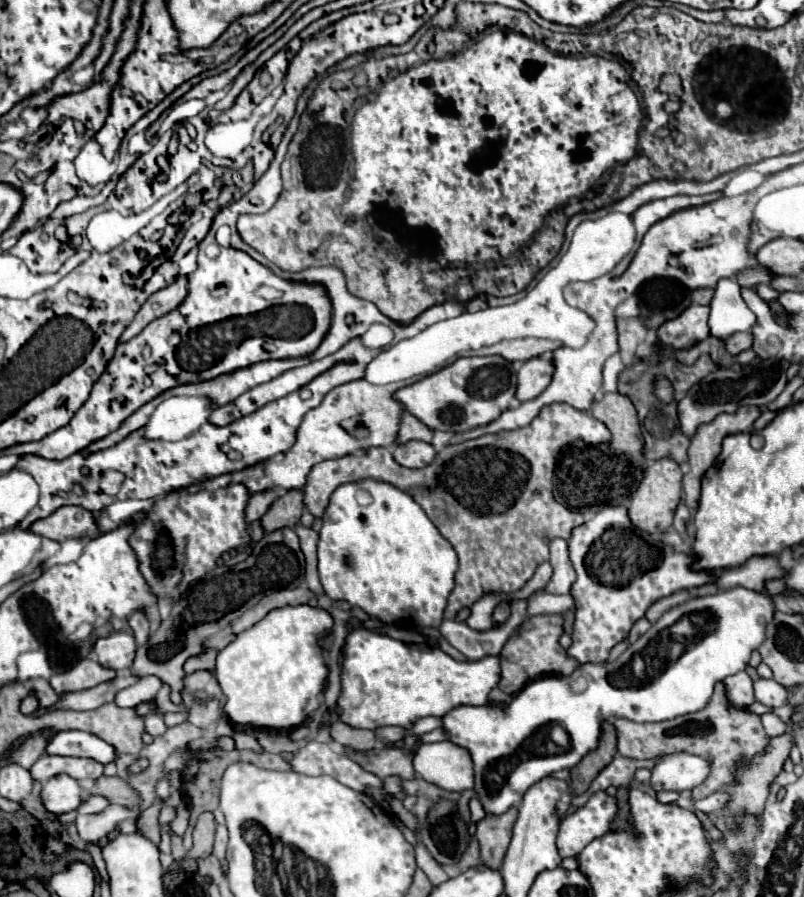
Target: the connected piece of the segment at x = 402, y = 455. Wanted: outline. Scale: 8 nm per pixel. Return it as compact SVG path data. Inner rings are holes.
M410 440L406 444L398 444L392 448L394 460L406 468L424 468L426 464L430 464L436 456L436 450L432 444L428 442L420 442L420 440Z

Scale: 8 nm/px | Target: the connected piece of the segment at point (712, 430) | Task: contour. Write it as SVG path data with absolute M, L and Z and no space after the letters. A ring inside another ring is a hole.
M742 406L738 408L738 412L734 414L722 414L722 416L716 416L710 424L704 424L698 428L698 432L694 434L692 438L692 444L688 448L688 462L690 462L690 472L684 476L682 484L684 484L684 496L686 496L686 504L696 510L698 506L698 498L700 498L700 480L704 476L704 472L712 466L712 462L716 460L716 456L720 454L720 448L722 448L722 440L728 436L728 434L736 434L736 432L750 432L756 418L760 416L760 410L758 408L750 408L750 406Z

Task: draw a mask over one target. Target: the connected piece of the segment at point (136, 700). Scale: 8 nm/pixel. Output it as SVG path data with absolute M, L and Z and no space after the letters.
M142 676L136 684L118 692L116 704L118 706L138 706L142 702L152 702L160 686L162 686L162 680L158 680L158 676Z

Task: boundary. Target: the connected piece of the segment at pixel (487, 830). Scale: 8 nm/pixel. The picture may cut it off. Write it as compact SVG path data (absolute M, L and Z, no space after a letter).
M510 808L502 816L486 816L478 822L476 828L476 838L480 844L480 866L488 866L492 870L498 870L506 848L512 838L512 826L516 822L518 808Z

